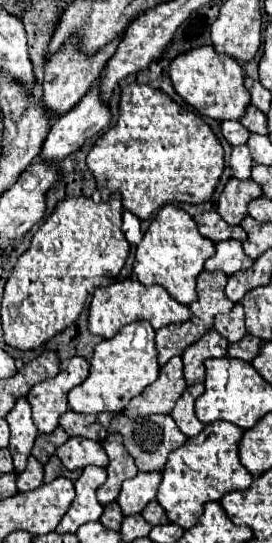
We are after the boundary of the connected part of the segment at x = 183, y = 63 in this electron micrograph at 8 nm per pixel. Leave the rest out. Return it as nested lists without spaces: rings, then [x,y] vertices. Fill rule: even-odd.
[[[198,47],[178,55],[170,63],[170,79],[176,93],[190,107],[194,107],[200,115],[216,121],[240,119],[250,105],[250,95],[244,87],[244,73],[240,63],[232,57],[216,53],[214,47]]]

